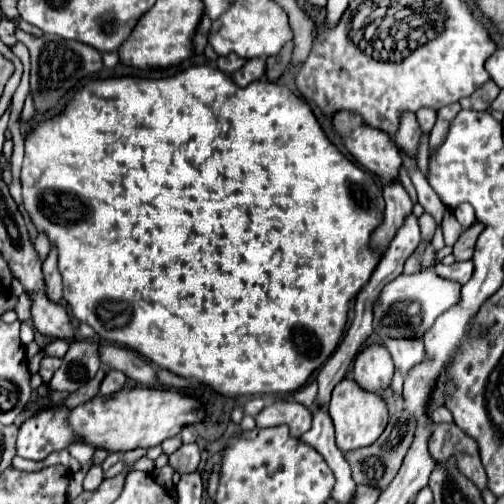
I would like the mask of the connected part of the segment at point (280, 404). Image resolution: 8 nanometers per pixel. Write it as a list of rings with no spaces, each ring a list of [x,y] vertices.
[[[277,400],[269,406],[265,406],[257,414],[257,426],[259,428],[271,428],[271,426],[281,426],[287,424],[291,428],[291,436],[299,438],[303,432],[311,428],[311,412],[299,402],[291,400]]]

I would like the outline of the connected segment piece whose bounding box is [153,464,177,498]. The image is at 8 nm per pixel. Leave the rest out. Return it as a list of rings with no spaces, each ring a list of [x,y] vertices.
[[[165,464],[163,468],[157,468],[157,470],[153,470],[153,476],[155,476],[155,482],[159,482],[159,486],[163,486],[163,488],[167,488],[169,490],[169,494],[171,494],[171,498],[177,498],[177,492],[175,492],[175,484],[173,484],[173,474],[175,474],[175,470],[173,470],[173,466],[171,464]]]

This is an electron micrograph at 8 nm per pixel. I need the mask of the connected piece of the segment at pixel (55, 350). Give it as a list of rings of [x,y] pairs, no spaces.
[[[53,340],[51,344],[47,344],[45,354],[47,354],[47,356],[63,358],[63,356],[65,356],[65,352],[69,350],[69,344],[71,344],[71,342],[67,342],[67,340]]]

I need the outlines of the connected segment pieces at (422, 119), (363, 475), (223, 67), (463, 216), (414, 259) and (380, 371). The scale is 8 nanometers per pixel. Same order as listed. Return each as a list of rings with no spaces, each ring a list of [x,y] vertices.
[[[421,108],[421,112],[417,114],[417,120],[419,120],[423,132],[431,132],[431,128],[433,128],[433,124],[435,124],[435,110],[431,110],[431,108]]]
[[[407,410],[393,412],[385,432],[375,440],[375,444],[359,448],[359,450],[351,450],[351,452],[345,454],[345,458],[347,458],[347,462],[351,464],[351,470],[353,470],[353,480],[357,484],[387,488],[401,468],[401,462],[403,462],[403,458],[405,458],[405,454],[411,446],[413,436],[415,436],[415,416],[411,416]]]
[[[235,54],[221,56],[221,58],[217,60],[217,68],[219,68],[221,72],[227,72],[227,74],[231,74],[231,72],[239,70],[243,64],[245,64],[245,60],[243,60],[241,56],[235,56]]]
[[[461,204],[459,208],[455,208],[453,210],[453,214],[455,214],[455,218],[459,220],[459,224],[463,226],[463,228],[469,228],[469,224],[473,224],[477,218],[475,218],[475,210],[471,208],[471,204]]]
[[[431,240],[419,244],[419,248],[405,262],[405,274],[417,274],[417,272],[431,270],[435,264],[435,254],[437,254],[437,250],[433,248]]]
[[[369,346],[361,350],[353,364],[355,382],[367,392],[381,392],[391,386],[393,360],[385,346]]]

